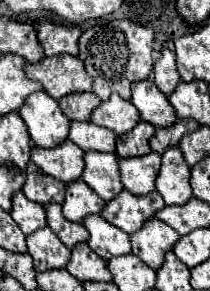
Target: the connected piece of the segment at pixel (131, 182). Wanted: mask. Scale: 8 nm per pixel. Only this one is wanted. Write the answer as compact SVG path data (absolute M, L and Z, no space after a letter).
M147 153L135 159L119 159L119 173L123 187L133 195L147 195L155 189L155 177L159 173L161 155Z

